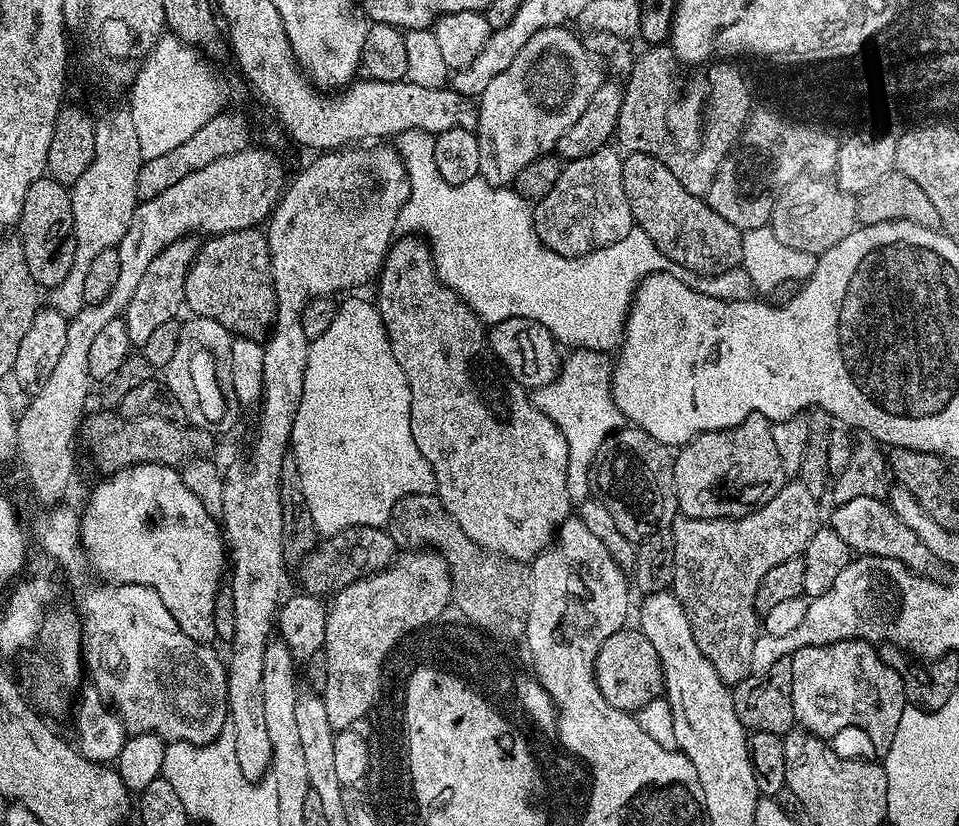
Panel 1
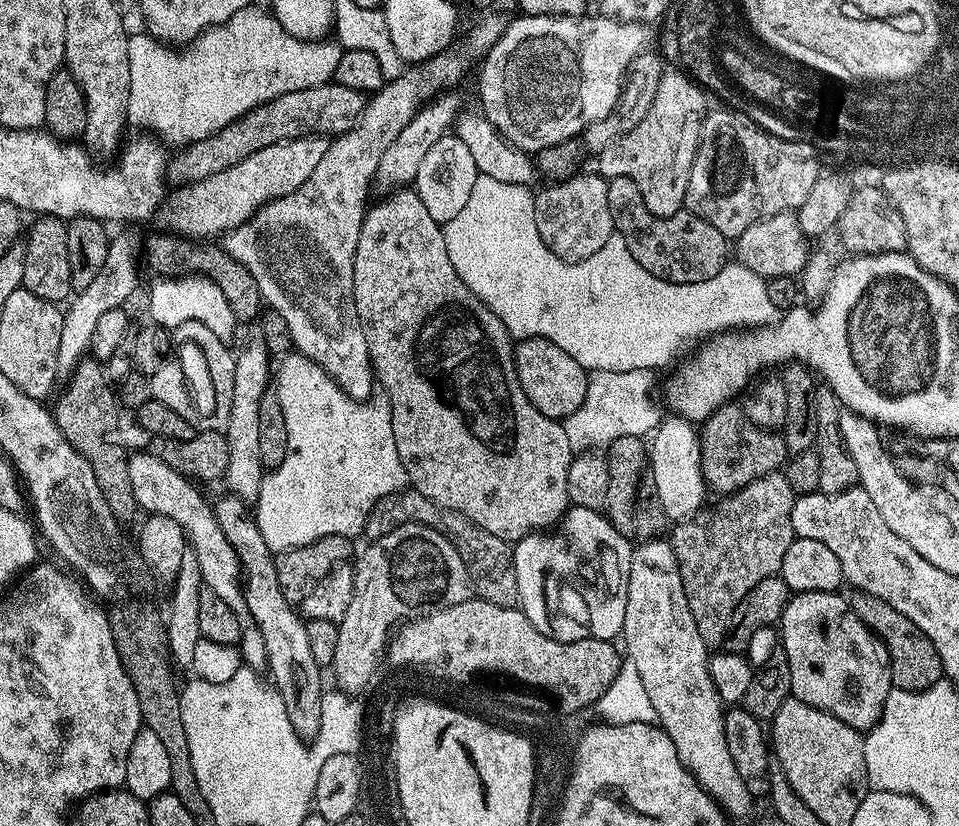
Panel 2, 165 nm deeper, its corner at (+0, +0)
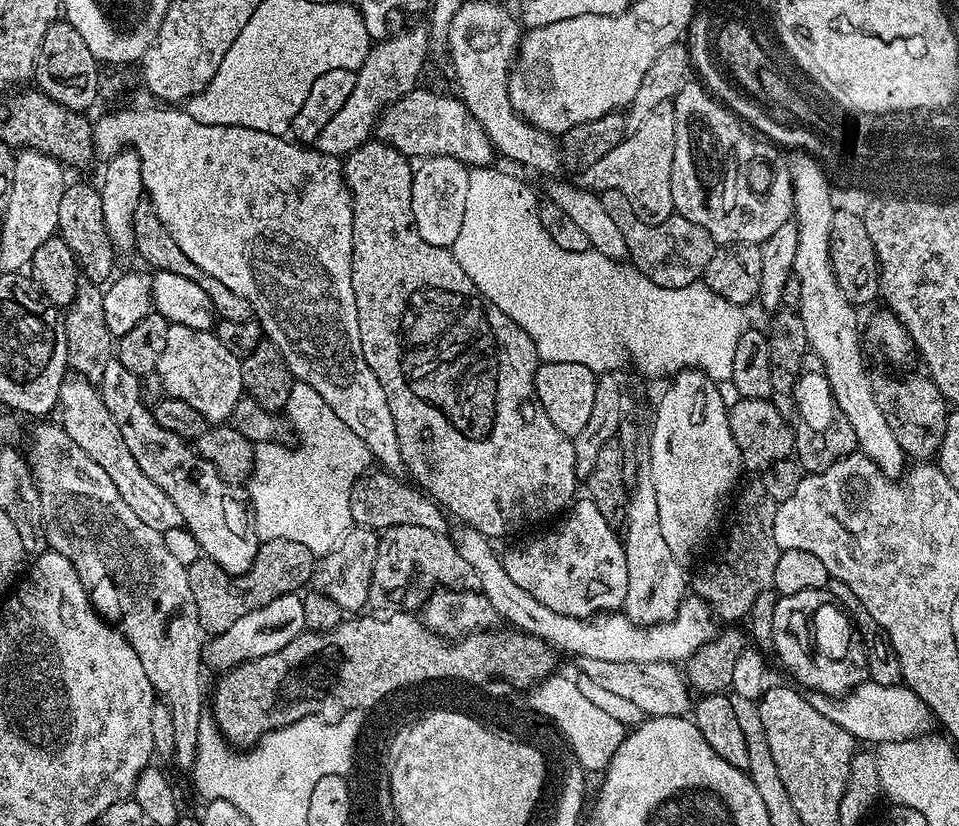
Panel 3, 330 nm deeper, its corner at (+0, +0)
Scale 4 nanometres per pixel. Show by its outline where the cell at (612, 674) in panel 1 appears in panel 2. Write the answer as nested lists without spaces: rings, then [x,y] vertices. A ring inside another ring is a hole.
[[[473,598],[466,602],[458,602],[449,608],[438,608],[426,616],[418,616],[415,620],[401,623],[388,641],[386,660],[398,670],[406,669],[407,661],[428,660],[445,660],[455,673],[468,672],[473,668],[503,668],[504,671],[514,672],[515,675],[523,676],[525,680],[540,685],[541,693],[549,692],[560,703],[561,713],[580,712],[583,708],[591,709],[606,690],[606,686],[610,686],[610,682],[618,674],[622,656],[616,653],[616,648],[612,644],[615,643],[608,638],[574,642],[555,640],[542,634],[538,626],[534,626],[519,607],[507,608],[494,602]]]

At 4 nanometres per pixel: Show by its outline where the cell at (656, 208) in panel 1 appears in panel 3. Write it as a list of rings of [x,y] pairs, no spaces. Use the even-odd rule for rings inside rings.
[[[606,190],[599,193],[602,206],[606,206],[606,214],[618,225],[618,231],[626,242],[628,260],[631,267],[641,272],[650,282],[663,288],[681,288],[697,283],[703,277],[706,266],[710,266],[710,258],[718,251],[718,245],[698,222],[690,222],[685,216],[674,214],[666,218],[666,222],[647,224],[638,219],[630,202],[622,194],[622,190]]]

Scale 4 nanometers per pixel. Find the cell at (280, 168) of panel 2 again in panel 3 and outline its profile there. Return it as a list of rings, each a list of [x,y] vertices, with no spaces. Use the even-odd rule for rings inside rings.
[[[416,24],[405,32],[395,32],[369,47],[368,57],[355,71],[354,91],[350,93],[350,98],[346,98],[342,110],[338,110],[338,114],[334,114],[334,118],[322,126],[322,134],[318,134],[314,145],[316,151],[327,156],[349,156],[358,150],[358,146],[368,143],[380,113],[388,105],[398,102],[398,98],[413,92],[421,83],[420,71],[428,60],[429,29]]]

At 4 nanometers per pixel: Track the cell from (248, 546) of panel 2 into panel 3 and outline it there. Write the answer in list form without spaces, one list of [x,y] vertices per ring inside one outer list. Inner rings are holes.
[[[113,358],[107,363],[98,387],[100,397],[106,402],[106,410],[110,410],[114,422],[118,422],[122,442],[126,442],[130,454],[134,454],[134,462],[138,462],[138,466],[142,466],[142,474],[146,474],[146,478],[150,478],[150,482],[154,482],[154,486],[161,488],[166,498],[174,502],[174,506],[178,508],[178,514],[182,514],[184,519],[183,527],[187,528],[190,534],[194,534],[201,553],[218,562],[218,566],[222,566],[222,570],[226,570],[232,576],[253,571],[255,564],[252,563],[260,552],[262,541],[256,532],[256,525],[252,522],[249,505],[243,499],[240,501],[232,493],[235,491],[220,477],[218,470],[214,470],[210,462],[203,460],[189,441],[178,438],[178,434],[170,434],[170,430],[154,422],[152,410],[145,406],[140,397],[140,377],[126,370],[126,366],[122,366],[119,358]]]

